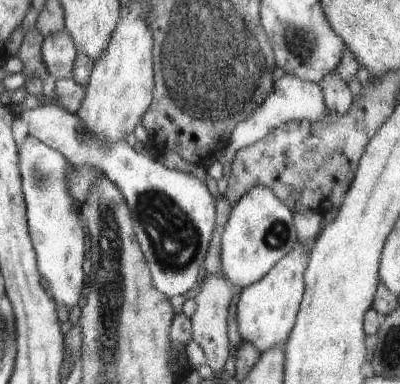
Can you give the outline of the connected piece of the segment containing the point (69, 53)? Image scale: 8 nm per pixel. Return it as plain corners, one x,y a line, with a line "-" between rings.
62,28
62,32
58,32
58,34
52,34
52,36
48,34
43,39
41,51
47,72
53,78
71,78
77,50
76,46
74,46
74,40
66,32
66,28

